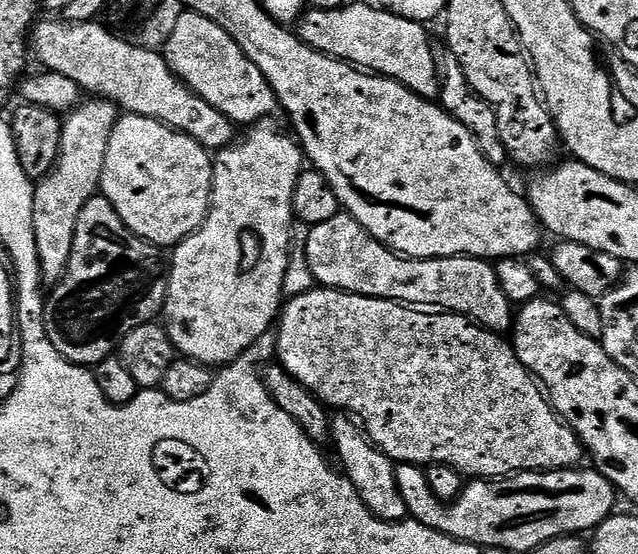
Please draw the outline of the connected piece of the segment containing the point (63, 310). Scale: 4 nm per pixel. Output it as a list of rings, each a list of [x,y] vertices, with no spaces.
[[[102,196],[91,198],[89,204],[85,204],[85,208],[81,208],[81,216],[77,216],[77,232],[73,232],[73,252],[69,256],[69,268],[65,272],[63,279],[50,291],[43,308],[43,323],[47,329],[47,339],[51,341],[53,348],[57,348],[57,352],[61,352],[61,356],[65,356],[69,361],[88,368],[93,368],[101,360],[112,357],[123,337],[129,332],[133,332],[133,328],[137,328],[142,322],[148,321],[149,316],[154,315],[151,314],[154,310],[156,313],[157,299],[166,295],[169,266],[165,261],[165,254],[164,258],[163,254],[164,251],[160,247],[153,245],[152,242],[147,242],[141,236],[137,236],[123,223],[121,216],[117,216],[117,212],[108,198]]]

